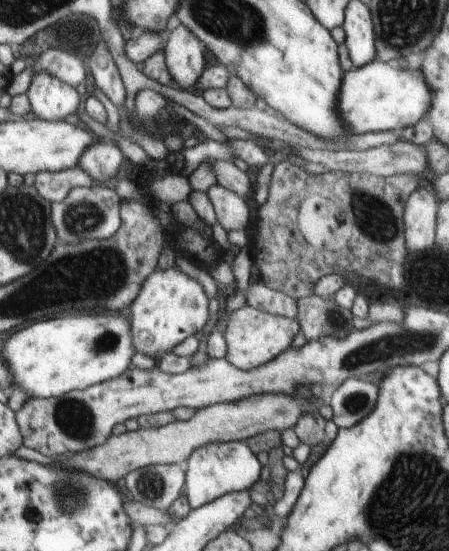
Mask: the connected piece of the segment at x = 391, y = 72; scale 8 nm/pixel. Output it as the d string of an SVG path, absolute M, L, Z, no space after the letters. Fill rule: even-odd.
M372 60L356 70L344 72L337 106L339 116L354 135L390 130L398 130L399 133L424 119L432 99L431 89L419 69L410 72L407 68L401 70L393 62Z

